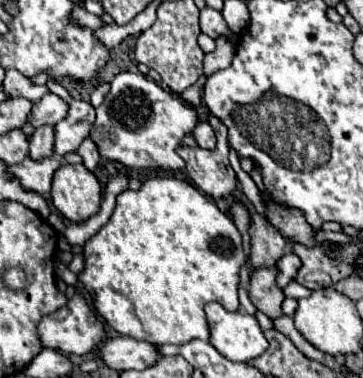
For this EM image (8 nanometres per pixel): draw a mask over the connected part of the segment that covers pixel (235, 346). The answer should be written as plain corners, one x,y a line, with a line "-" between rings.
210,302
204,312
210,326
210,344
224,358
232,362
250,362
268,348
268,340
254,316
240,310
226,312
218,302

